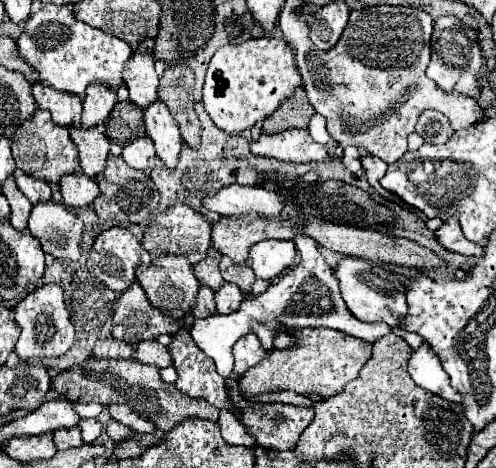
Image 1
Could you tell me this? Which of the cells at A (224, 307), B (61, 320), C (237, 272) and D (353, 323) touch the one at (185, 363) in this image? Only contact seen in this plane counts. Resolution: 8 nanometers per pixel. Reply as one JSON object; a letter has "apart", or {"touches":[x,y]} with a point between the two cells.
{"A":"apart","B":"apart","C":"apart","D":{"touches":[207,356]}}

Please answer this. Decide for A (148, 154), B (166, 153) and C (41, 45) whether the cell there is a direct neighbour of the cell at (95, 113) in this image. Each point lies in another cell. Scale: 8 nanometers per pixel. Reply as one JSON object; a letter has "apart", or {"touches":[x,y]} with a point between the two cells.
{"A":"apart","B":"apart","C":{"touches":[101,85]}}

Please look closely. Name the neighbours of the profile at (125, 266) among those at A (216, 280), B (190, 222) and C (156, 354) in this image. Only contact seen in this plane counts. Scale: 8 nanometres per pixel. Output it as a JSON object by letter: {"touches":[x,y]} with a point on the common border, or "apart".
{"A":"apart","B":{"touches":[145,249]},"C":"apart"}

